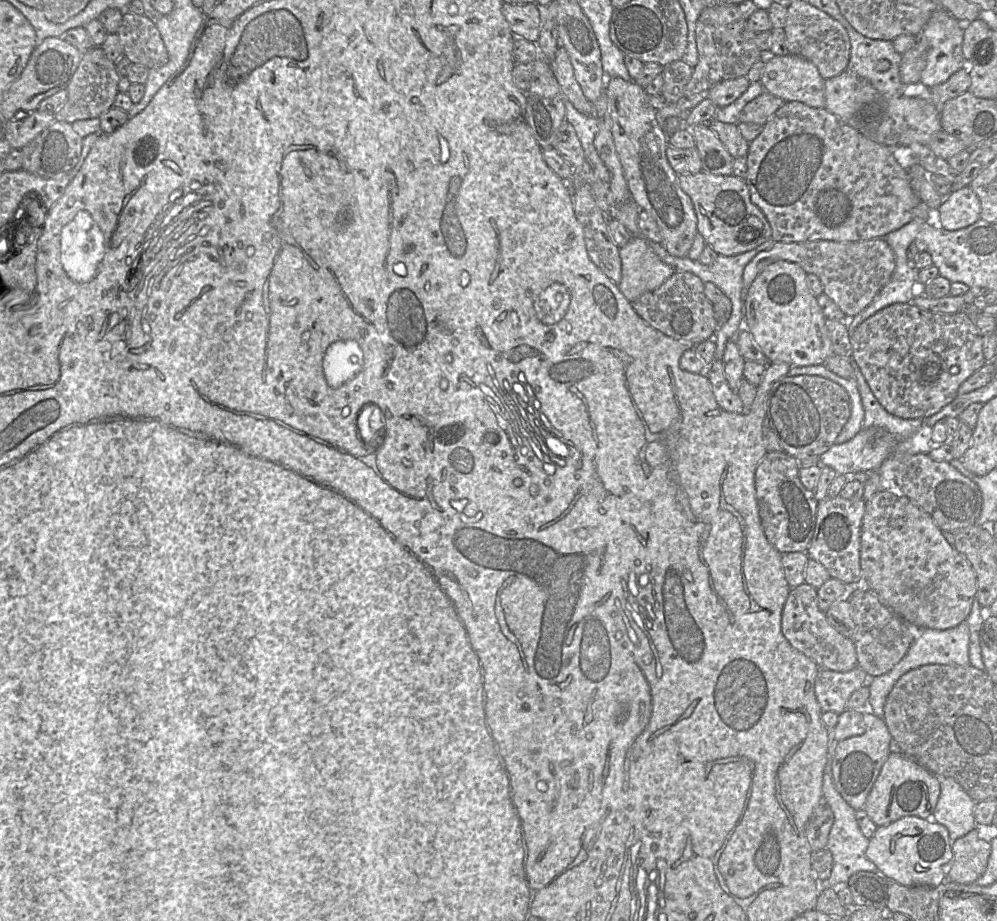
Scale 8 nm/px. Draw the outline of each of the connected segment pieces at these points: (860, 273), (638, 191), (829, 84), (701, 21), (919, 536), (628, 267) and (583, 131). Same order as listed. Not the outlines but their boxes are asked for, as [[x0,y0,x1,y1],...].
[[742,239,896,324],[604,77,697,257],[824,70,941,146],[684,3,766,97],[860,490,977,630],[618,236,675,303],[564,99,610,183]]

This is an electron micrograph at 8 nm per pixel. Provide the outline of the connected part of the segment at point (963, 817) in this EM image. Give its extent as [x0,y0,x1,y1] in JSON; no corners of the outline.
[932,776,976,842]

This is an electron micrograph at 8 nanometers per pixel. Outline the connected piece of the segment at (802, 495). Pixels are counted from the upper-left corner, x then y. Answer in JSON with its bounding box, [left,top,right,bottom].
[755,451,819,553]

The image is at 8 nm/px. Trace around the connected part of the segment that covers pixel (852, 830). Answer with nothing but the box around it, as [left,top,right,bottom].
[822,736,878,887]

